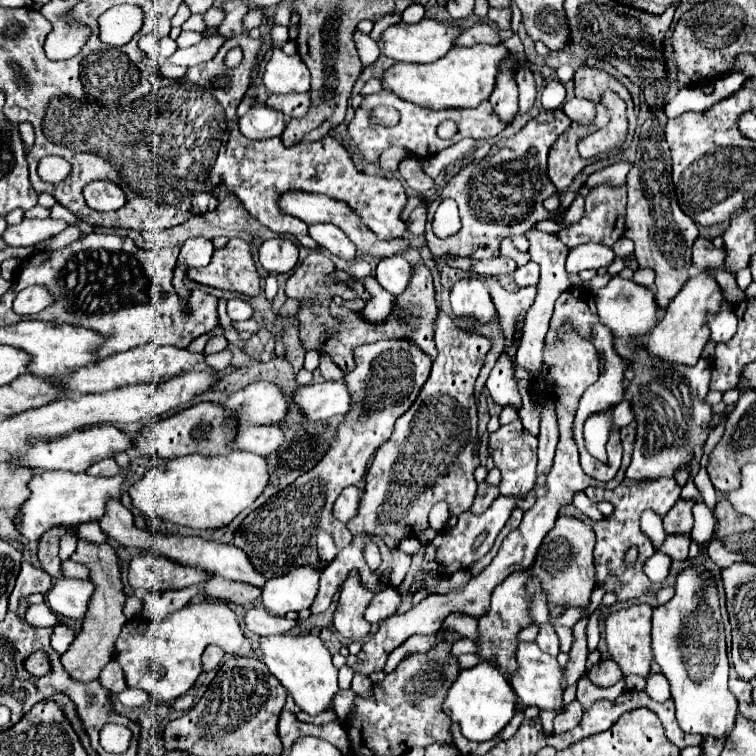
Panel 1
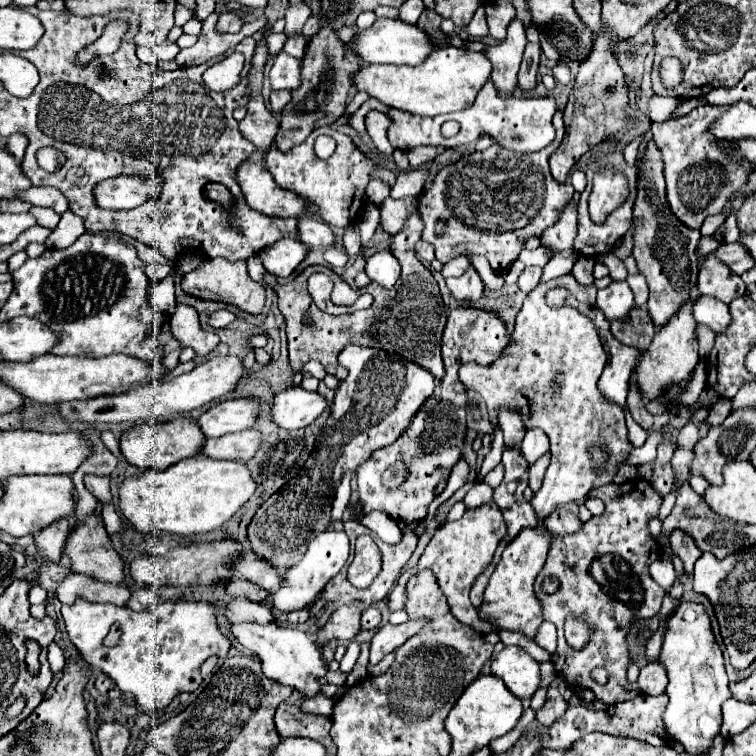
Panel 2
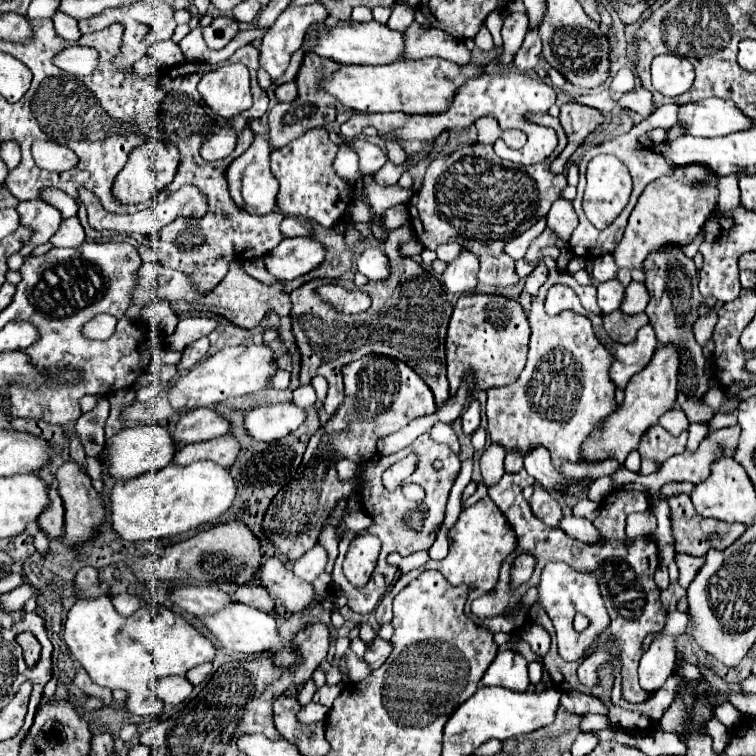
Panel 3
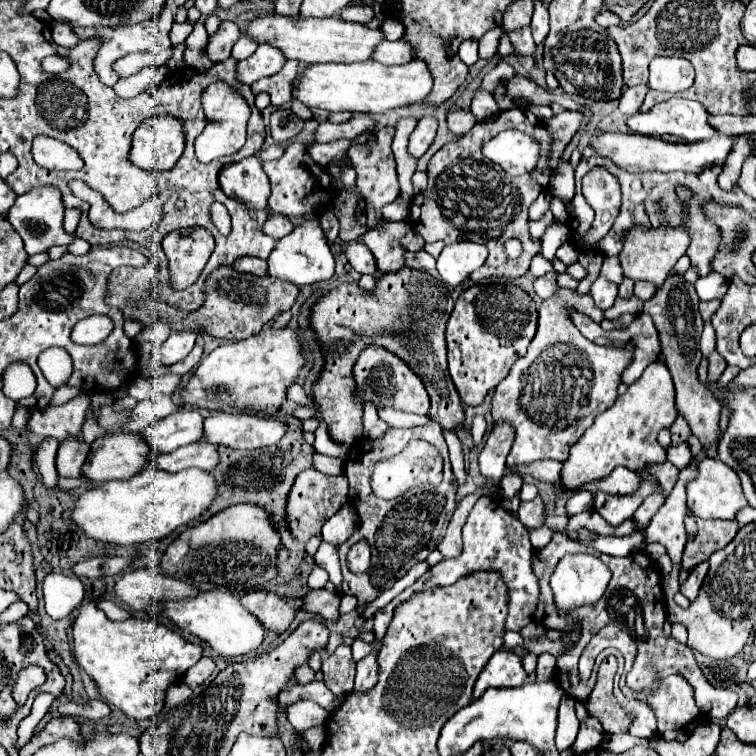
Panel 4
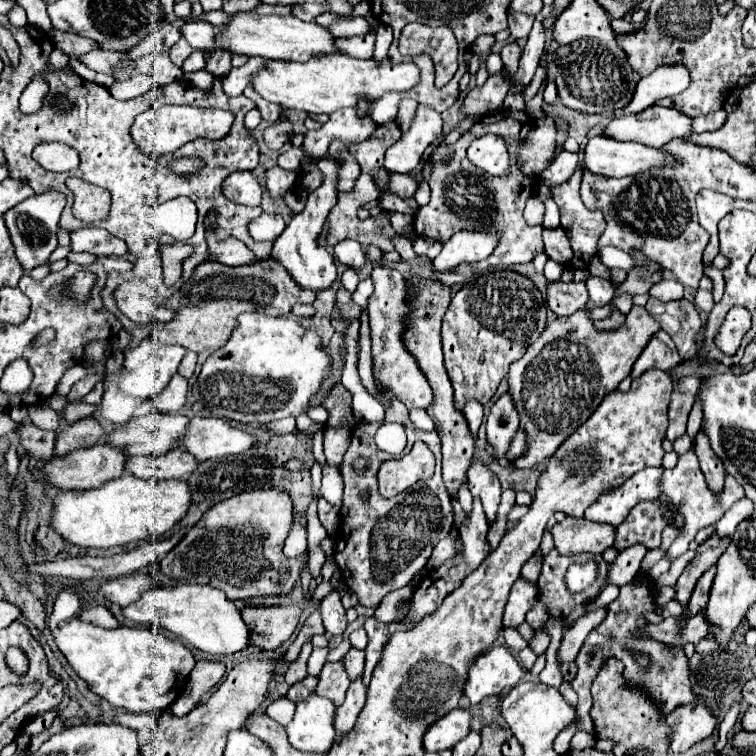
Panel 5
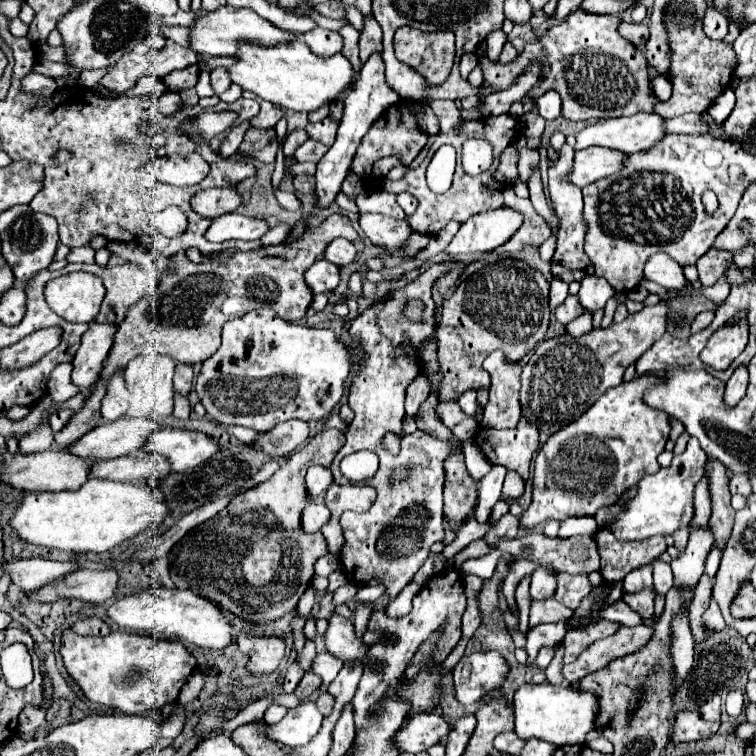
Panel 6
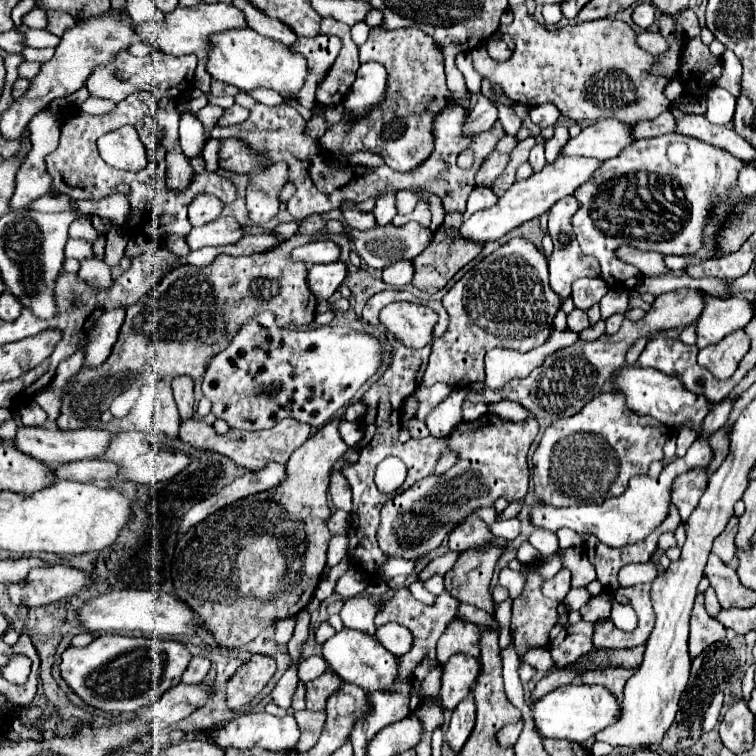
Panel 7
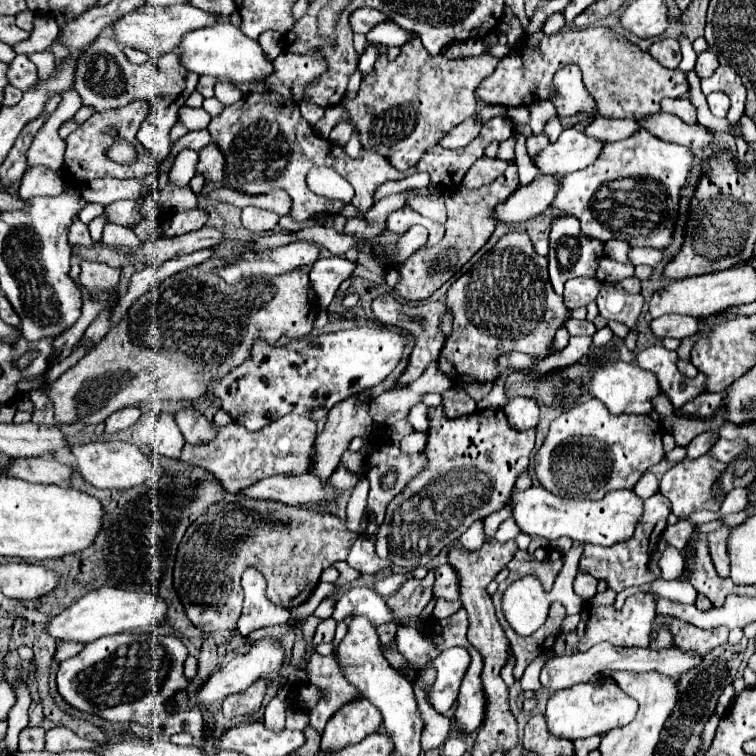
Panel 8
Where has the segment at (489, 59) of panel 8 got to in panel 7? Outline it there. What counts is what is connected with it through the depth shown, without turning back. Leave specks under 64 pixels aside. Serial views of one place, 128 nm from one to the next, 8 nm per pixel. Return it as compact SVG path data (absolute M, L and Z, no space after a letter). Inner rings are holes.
M370 28L368 40L359 47L359 59L380 62L388 70L386 100L380 104L380 108L356 124L348 124L344 114L342 122L326 130L326 134L320 138L320 146L324 146L326 152L340 146L344 148L344 154L370 150L382 158L418 158L418 164L422 164L434 148L432 116L452 100L450 92L446 90L444 54L440 46L432 36L420 32L418 28L400 28L392 32ZM488 40L488 54L494 58L494 60L498 60L498 62L506 62L506 60L510 60L510 56L512 56L512 50L506 46L506 42L498 42L498 40ZM368 132L376 136L372 146L366 144Z

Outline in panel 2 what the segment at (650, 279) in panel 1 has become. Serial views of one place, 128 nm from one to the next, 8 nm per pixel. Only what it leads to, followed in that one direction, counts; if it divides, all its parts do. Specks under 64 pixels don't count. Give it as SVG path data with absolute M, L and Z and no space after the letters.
M634 274L634 276L628 276L626 282L630 284L634 296L636 296L636 306L644 306L646 300L648 300L648 282L642 274Z

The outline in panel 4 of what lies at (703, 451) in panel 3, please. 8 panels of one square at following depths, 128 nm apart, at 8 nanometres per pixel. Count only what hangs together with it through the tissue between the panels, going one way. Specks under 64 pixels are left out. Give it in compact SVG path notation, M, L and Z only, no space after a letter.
M614 468L606 478L584 484L584 490L590 490L590 492L602 490L606 494L626 496L626 494L634 494L640 488L640 482L642 482L642 478L636 472L632 472L628 468Z

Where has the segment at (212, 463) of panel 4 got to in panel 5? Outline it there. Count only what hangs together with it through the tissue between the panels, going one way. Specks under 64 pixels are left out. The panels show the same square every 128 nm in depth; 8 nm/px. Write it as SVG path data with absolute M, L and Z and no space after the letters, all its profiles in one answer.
M180 448L164 456L130 456L126 462L126 472L140 476L140 478L158 478L158 480L172 480L180 478L186 480L198 468L198 460Z

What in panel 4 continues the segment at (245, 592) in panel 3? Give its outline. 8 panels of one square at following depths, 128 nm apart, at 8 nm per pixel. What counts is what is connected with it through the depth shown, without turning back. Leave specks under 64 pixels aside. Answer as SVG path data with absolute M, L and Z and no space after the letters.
M248 592L240 598L244 608L248 608L258 620L266 624L266 628L272 628L276 632L284 632L290 622L294 620L294 608L300 608L300 598L296 602L288 602L282 596L274 592Z

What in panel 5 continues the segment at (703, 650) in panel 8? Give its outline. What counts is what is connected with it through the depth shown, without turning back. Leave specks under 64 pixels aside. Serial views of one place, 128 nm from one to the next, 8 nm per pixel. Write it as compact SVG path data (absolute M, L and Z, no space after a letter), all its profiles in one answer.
M716 566L708 568L708 570L700 576L700 580L696 582L694 592L692 592L690 600L688 600L688 610L690 610L692 614L698 614L698 612L704 608L704 604L708 602L708 592L710 592L710 586L712 586L714 572L716 572Z

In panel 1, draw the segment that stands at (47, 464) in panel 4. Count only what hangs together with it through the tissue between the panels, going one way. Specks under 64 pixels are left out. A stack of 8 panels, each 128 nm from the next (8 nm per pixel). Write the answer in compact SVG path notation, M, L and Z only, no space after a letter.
M52 528L48 530L40 544L38 544L38 560L42 564L42 570L50 576L50 578L58 578L60 576L60 558L58 558L58 544L60 544L60 536L66 534L68 528Z

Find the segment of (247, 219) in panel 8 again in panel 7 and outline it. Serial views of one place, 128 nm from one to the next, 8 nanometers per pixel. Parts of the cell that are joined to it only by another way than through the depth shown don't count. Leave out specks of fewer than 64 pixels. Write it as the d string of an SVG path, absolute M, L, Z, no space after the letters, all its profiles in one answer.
M272 164L266 170L252 172L252 182L246 194L246 206L254 224L266 224L278 214L278 196L288 182L288 164Z

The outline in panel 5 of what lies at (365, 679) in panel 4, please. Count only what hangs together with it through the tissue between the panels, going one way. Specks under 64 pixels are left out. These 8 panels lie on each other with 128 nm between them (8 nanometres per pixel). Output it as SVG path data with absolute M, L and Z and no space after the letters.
M360 676L350 684L350 688L346 692L346 700L340 706L340 712L336 712L336 740L338 740L338 736L344 736L344 732L348 728L352 728L352 724L356 722L364 702L366 702L366 694L368 694L368 688Z

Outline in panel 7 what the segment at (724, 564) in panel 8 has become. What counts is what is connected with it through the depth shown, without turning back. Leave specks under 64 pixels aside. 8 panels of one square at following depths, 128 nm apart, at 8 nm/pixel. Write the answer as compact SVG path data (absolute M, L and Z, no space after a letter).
M732 516L724 528L724 532L714 540L714 546L712 546L712 552L724 560L726 564L734 558L734 536L738 532L738 518Z

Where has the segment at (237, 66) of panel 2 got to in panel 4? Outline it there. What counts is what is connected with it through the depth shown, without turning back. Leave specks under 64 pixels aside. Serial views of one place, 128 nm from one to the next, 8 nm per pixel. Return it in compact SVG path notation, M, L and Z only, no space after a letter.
M218 80L202 90L200 102L202 102L202 110L206 114L208 124L206 124L204 132L196 138L196 158L206 164L220 156L238 152L246 142L246 122L250 118L250 106L248 106L246 98L236 88L226 84L224 80Z

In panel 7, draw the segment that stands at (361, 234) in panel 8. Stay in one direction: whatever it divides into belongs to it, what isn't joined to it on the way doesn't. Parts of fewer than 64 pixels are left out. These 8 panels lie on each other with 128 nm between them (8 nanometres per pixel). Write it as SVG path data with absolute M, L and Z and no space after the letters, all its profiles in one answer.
M382 196L376 200L372 213L376 216L378 224L384 226L388 222L392 222L392 218L396 216L396 206L394 206L394 196Z

